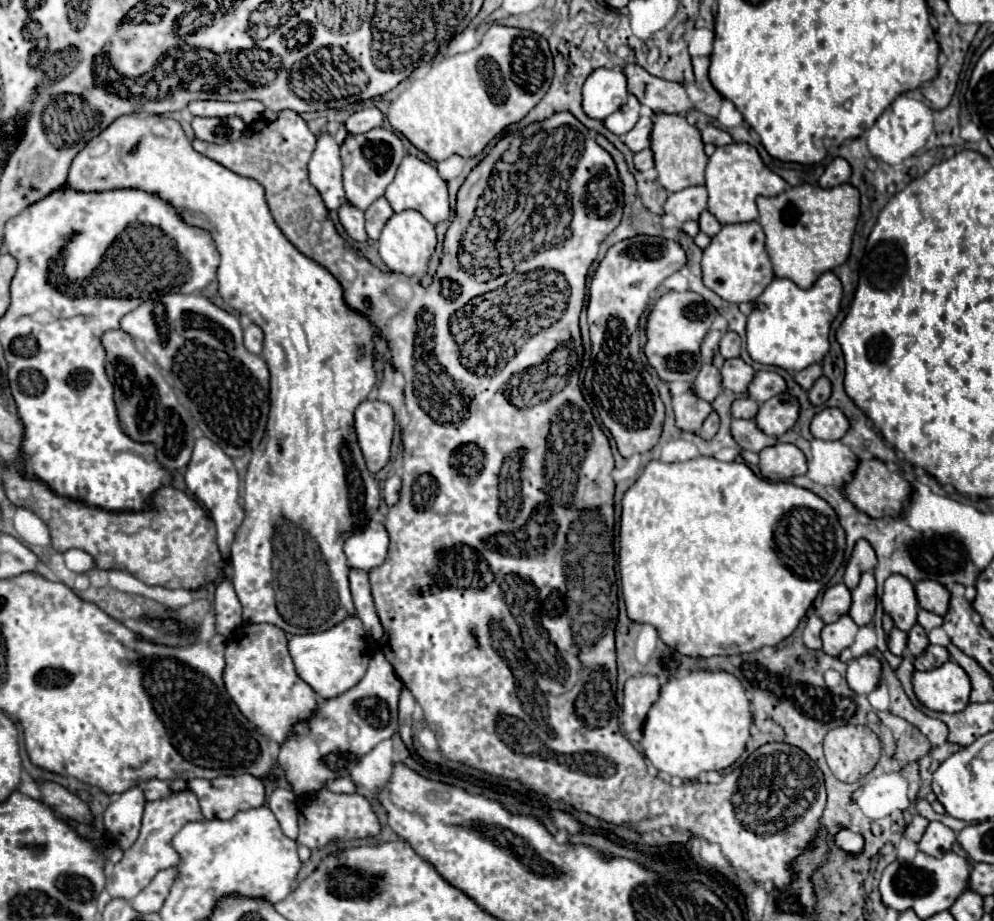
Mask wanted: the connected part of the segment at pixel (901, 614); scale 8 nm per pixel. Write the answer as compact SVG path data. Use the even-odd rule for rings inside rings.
M890 575L884 583L882 609L894 619L894 625L900 631L910 631L910 627L916 623L916 613L920 609L914 585L908 583L908 579L904 579L902 575Z

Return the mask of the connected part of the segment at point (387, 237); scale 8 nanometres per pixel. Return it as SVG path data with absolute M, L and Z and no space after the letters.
M402 211L402 213L394 213L392 219L386 223L378 245L380 245L380 257L386 263L386 267L392 273L400 273L406 275L410 279L418 279L422 281L428 275L428 265L430 265L430 257L436 251L436 233L434 233L434 225L428 223L418 211Z

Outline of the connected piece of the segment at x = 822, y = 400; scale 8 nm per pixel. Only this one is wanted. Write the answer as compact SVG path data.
M820 377L820 379L812 385L812 389L808 391L808 399L810 399L810 403L816 405L816 407L826 405L826 401L830 399L830 381L828 381L826 377Z

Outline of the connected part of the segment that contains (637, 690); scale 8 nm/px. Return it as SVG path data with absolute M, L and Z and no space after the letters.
M638 675L626 681L622 705L622 723L626 733L642 729L650 707L660 697L660 689L662 685L654 675Z

